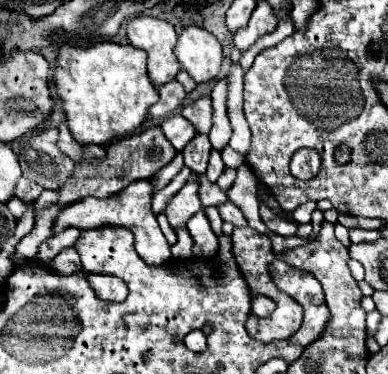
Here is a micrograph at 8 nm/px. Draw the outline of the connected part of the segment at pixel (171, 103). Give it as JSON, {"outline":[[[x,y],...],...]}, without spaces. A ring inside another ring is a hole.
{"outline":[[[177,80],[161,84],[157,90],[159,90],[159,102],[149,108],[149,114],[155,118],[165,118],[165,116],[173,114],[183,104],[183,100],[187,96],[183,86]]]}

